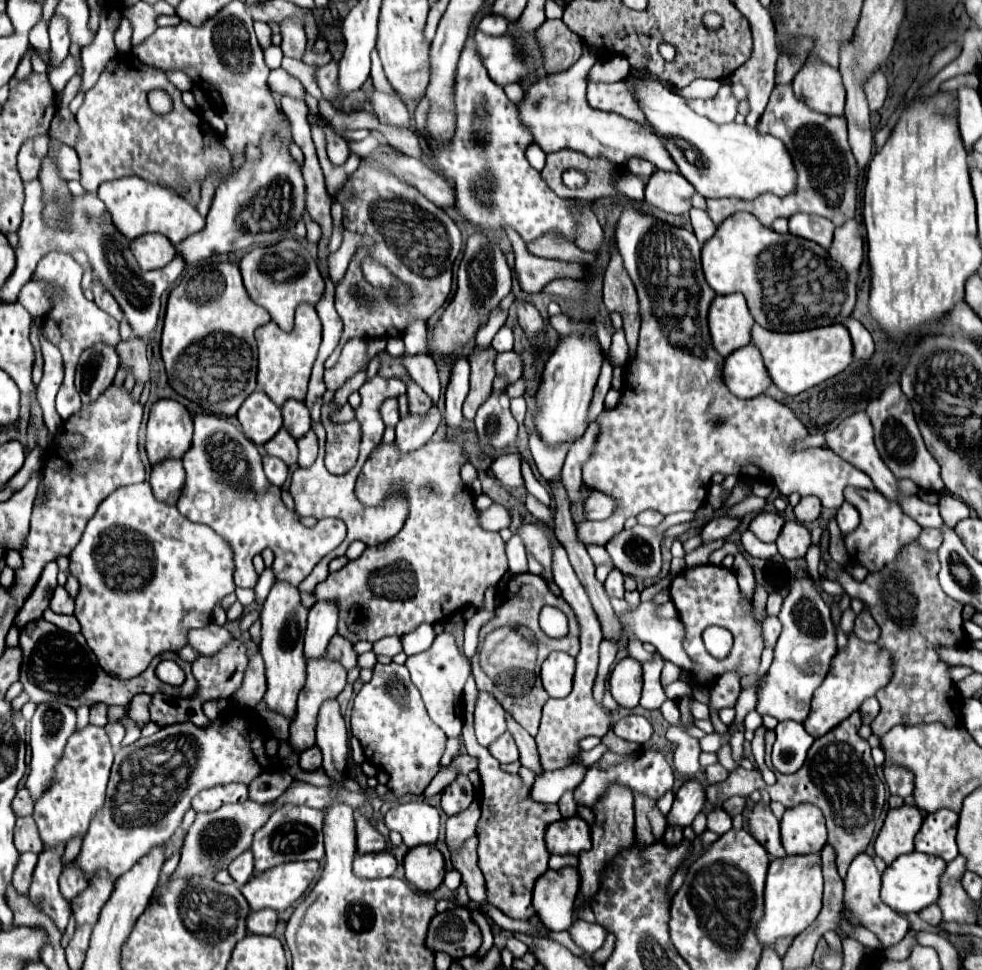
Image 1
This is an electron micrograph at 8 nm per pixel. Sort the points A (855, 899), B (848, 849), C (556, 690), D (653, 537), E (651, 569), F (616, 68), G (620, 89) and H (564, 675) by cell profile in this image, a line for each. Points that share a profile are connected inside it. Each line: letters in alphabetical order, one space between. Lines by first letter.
A
B
C H
D E
F
G

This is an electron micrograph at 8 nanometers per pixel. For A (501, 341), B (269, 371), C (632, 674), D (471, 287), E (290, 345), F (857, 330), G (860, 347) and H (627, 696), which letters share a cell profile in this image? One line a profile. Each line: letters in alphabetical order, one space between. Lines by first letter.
A
B E
C H
D
F G

